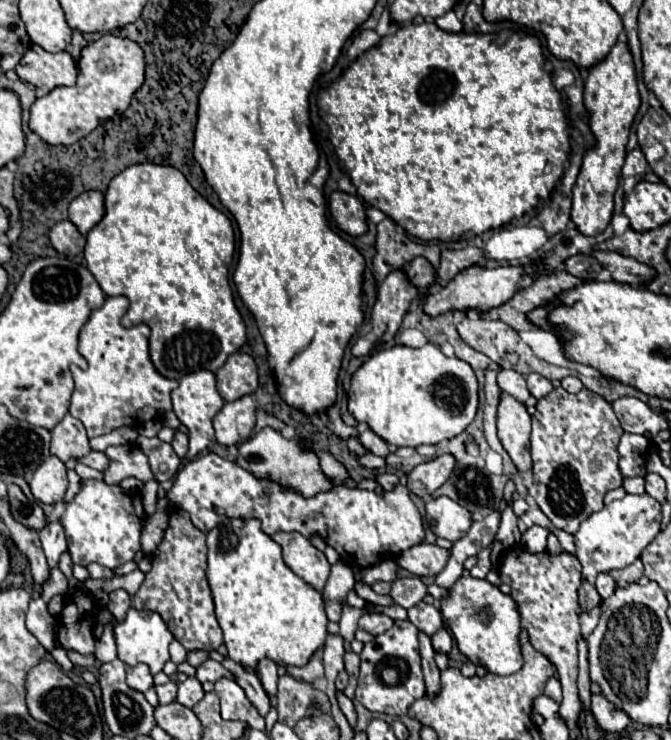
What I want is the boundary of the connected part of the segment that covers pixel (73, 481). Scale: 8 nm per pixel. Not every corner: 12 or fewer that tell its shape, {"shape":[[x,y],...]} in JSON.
{"shape":[[68,470],[68,488],[64,502],[73,500],[81,487],[75,470]]}

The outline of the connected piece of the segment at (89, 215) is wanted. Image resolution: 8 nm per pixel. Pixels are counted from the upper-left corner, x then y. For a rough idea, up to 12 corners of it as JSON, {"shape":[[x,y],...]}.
{"shape":[[102,192],[70,202],[68,220],[88,234],[104,216]]}

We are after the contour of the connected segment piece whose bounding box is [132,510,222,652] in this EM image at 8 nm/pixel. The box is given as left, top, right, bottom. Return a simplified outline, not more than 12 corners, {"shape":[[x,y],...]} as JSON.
{"shape":[[170,514],[132,598],[186,650],[218,650],[206,534]]}

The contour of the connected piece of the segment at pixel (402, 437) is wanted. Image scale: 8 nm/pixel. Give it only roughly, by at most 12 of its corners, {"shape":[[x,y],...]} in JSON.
{"shape":[[432,342],[370,354],[348,412],[394,446],[440,444],[478,410],[468,362]]}

